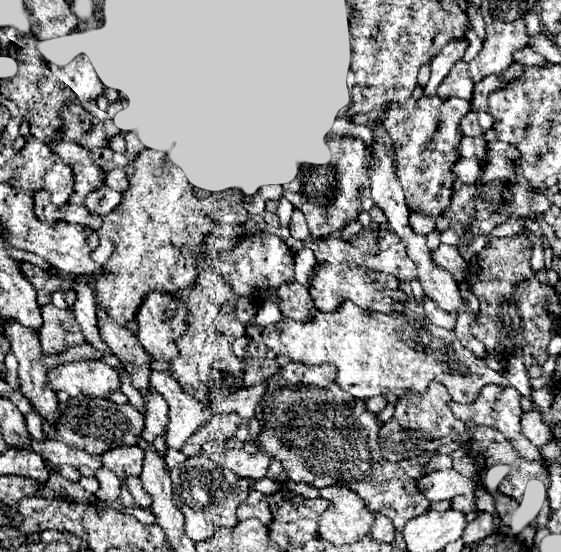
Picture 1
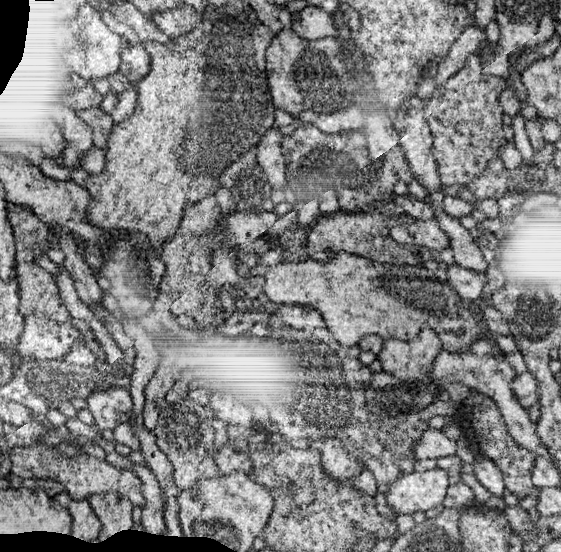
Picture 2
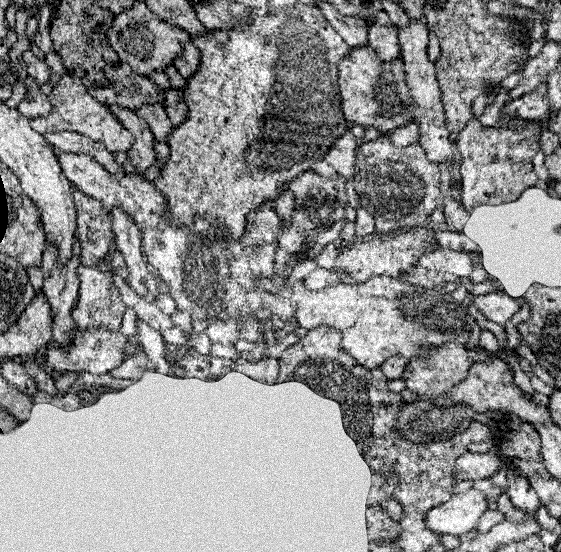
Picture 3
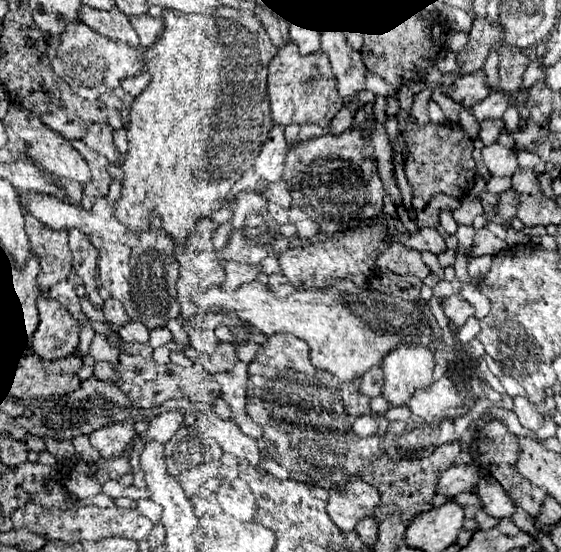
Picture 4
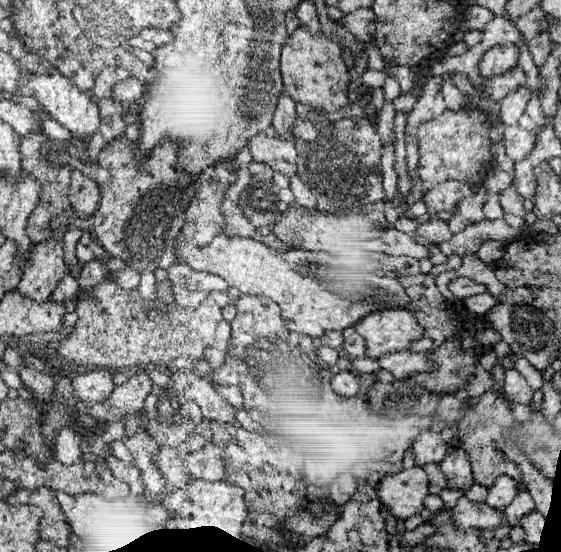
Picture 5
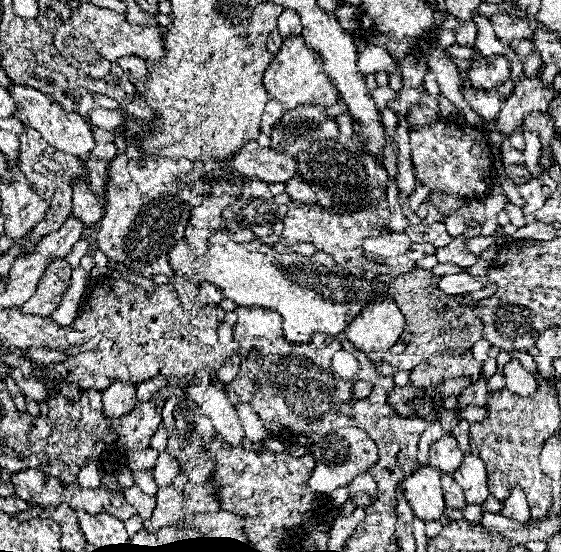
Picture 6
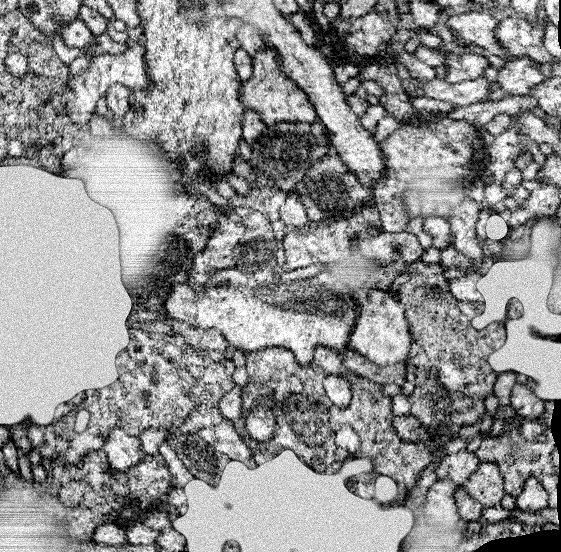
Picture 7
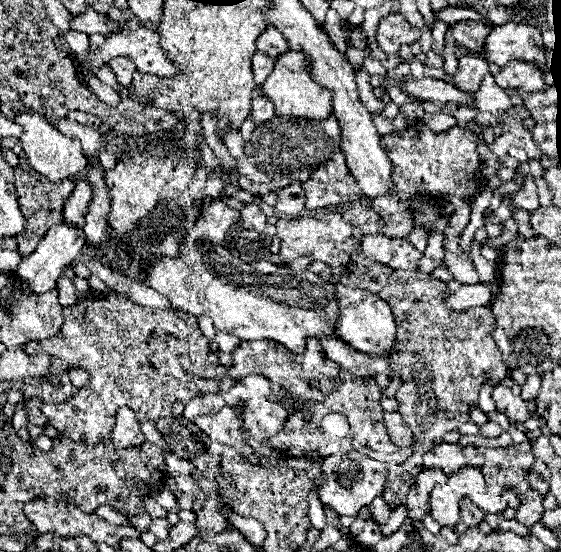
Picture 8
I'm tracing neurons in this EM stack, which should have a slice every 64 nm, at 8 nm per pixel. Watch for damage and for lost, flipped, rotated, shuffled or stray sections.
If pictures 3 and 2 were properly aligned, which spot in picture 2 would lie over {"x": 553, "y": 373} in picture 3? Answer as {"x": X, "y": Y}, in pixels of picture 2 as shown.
{"x": 523, "y": 347}

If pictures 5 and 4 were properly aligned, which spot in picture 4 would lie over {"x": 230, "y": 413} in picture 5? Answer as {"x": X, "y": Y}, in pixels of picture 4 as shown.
{"x": 252, "y": 451}

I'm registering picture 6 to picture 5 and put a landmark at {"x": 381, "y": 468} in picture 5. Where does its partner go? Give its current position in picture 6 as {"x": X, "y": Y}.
{"x": 397, "y": 470}

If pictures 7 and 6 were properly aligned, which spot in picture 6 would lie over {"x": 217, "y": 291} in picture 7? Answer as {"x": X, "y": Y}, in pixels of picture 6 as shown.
{"x": 212, "y": 245}

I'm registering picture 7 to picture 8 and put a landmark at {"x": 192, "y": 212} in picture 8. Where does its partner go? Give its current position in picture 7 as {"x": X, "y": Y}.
{"x": 199, "y": 235}

